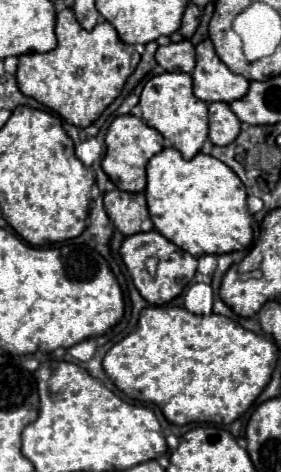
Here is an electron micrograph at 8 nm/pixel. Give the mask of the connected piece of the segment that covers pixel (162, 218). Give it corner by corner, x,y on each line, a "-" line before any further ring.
164,148
162,152
150,158
146,172
148,184
144,194
148,200
150,218
154,222
154,228
172,244
196,258
204,254
226,254
246,250
252,244
252,214
246,206
246,188
242,180
224,162
202,152
196,154
192,160
184,160
176,148

